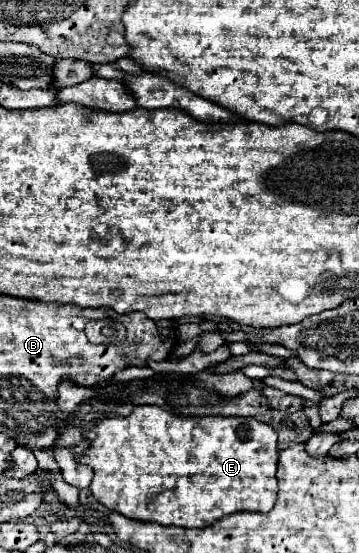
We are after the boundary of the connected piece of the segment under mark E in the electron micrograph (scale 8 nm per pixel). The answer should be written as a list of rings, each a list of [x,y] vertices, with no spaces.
[[[139,406],[135,408],[129,416],[115,416],[115,418],[105,418],[101,420],[93,430],[85,432],[85,438],[91,440],[89,450],[79,458],[79,462],[87,464],[93,468],[93,480],[91,480],[91,492],[93,496],[105,504],[111,512],[119,512],[127,518],[133,520],[143,520],[143,522],[157,522],[157,524],[171,524],[171,526],[183,526],[183,528],[207,528],[215,524],[219,518],[235,512],[261,512],[267,514],[275,500],[277,500],[277,432],[273,426],[259,422],[255,418],[239,418],[239,416],[189,416],[189,418],[179,418],[159,406]]]

